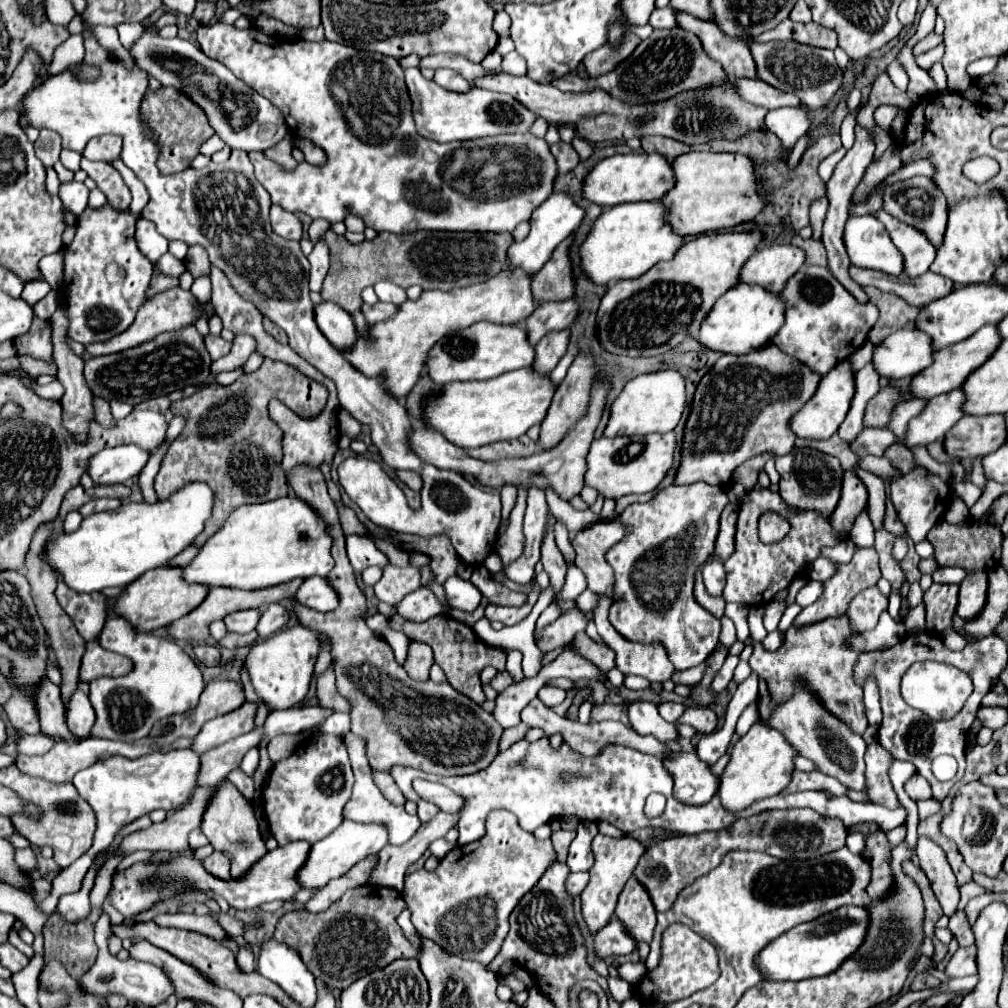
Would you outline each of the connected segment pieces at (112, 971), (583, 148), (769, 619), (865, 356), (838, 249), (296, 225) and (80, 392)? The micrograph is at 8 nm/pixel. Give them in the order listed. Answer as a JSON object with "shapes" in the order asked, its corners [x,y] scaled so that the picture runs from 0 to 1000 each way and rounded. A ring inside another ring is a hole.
{"shapes":[[[[101,906],[97,916],[95,916],[95,938],[99,941],[95,955],[91,957],[91,961],[81,969],[81,981],[89,983],[89,985],[99,985],[99,987],[109,987],[109,985],[121,985],[125,987],[125,991],[129,995],[139,993],[143,995],[143,999],[147,997],[157,997],[163,995],[167,989],[175,987],[175,979],[171,977],[167,965],[161,965],[161,961],[129,961],[129,959],[155,959],[151,955],[143,955],[143,953],[115,953],[115,949],[109,947],[107,943],[107,932],[111,930],[111,920],[109,920],[109,910],[107,906]],[[125,959],[125,961],[123,961]]],[[[573,135],[569,136],[567,144],[574,153],[576,159],[583,158],[583,156],[585,156],[589,151],[586,143],[580,138],[575,137]]],[[[768,596],[768,598],[762,598],[760,600],[760,606],[758,606],[758,622],[762,624],[762,628],[764,626],[770,626],[772,616],[774,616],[778,604],[780,604],[780,598],[778,596]]],[[[859,338],[857,344],[853,344],[845,354],[841,354],[841,360],[845,362],[845,368],[853,368],[859,360],[863,360],[863,352],[865,352],[865,340]]],[[[851,124],[847,144],[840,149],[837,158],[829,164],[825,178],[819,182],[819,195],[821,195],[821,201],[823,201],[823,203],[821,203],[819,217],[817,217],[815,241],[817,241],[819,249],[821,249],[821,267],[823,267],[825,273],[837,283],[837,287],[843,289],[851,299],[861,299],[861,295],[859,295],[857,287],[855,287],[851,281],[847,281],[847,279],[843,277],[843,273],[841,273],[843,257],[841,257],[841,251],[839,251],[839,245],[837,245],[837,239],[835,239],[835,231],[837,231],[837,221],[839,221],[839,217],[841,217],[841,201],[843,201],[843,195],[845,195],[849,184],[853,182],[853,178],[855,178],[859,166],[865,162],[865,154],[867,154],[867,136],[865,136],[865,132],[863,132],[861,128],[857,128],[857,126]]],[[[270,203],[268,219],[270,219],[270,227],[274,233],[288,237],[288,239],[300,237],[300,221],[292,211],[286,211],[286,209],[278,207],[276,203]]],[[[58,291],[58,309],[52,313],[50,316],[52,320],[52,340],[54,340],[54,356],[58,360],[58,378],[63,382],[65,390],[63,394],[60,396],[62,400],[62,406],[63,406],[63,424],[75,434],[75,438],[83,438],[85,436],[85,430],[87,430],[87,420],[93,416],[93,408],[91,408],[91,388],[87,386],[85,378],[83,378],[83,372],[81,372],[81,364],[83,364],[83,358],[73,352],[67,342],[63,340],[65,336],[65,324],[67,324],[67,318],[65,318],[65,301],[63,301],[63,295]]]]}

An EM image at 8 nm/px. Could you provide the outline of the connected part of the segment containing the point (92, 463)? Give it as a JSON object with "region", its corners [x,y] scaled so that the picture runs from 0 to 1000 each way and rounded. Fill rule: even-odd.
{"region":[[[135,441],[107,443],[89,453],[85,469],[91,473],[93,481],[113,481],[135,473],[145,457],[147,449]]]}

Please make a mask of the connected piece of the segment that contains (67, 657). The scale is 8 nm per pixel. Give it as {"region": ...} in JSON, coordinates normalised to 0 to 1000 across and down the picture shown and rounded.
{"region":[[[52,519],[48,521],[42,521],[38,527],[36,527],[36,533],[32,535],[32,541],[30,541],[30,547],[28,547],[28,553],[26,553],[26,566],[24,566],[24,572],[28,574],[30,582],[32,582],[32,592],[34,592],[34,598],[36,598],[36,604],[38,604],[38,610],[40,610],[40,616],[44,618],[46,622],[46,628],[48,628],[48,634],[50,634],[50,640],[56,648],[56,654],[60,658],[60,666],[62,666],[62,680],[60,680],[60,686],[62,686],[62,693],[63,697],[67,695],[67,691],[71,689],[71,686],[75,684],[77,680],[77,664],[79,664],[79,654],[83,650],[83,640],[85,636],[77,630],[75,622],[71,620],[69,612],[63,608],[63,604],[60,604],[60,598],[56,596],[56,568],[44,559],[40,557],[38,549],[44,545],[44,539],[50,535],[50,527],[52,527]]]}

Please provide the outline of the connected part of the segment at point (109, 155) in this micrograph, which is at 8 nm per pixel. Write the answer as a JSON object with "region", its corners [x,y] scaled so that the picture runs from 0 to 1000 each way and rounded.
{"region":[[[103,134],[103,136],[95,136],[91,140],[87,140],[85,148],[83,148],[83,156],[89,160],[111,160],[115,156],[119,156],[119,148],[121,148],[121,140],[115,134]]]}

